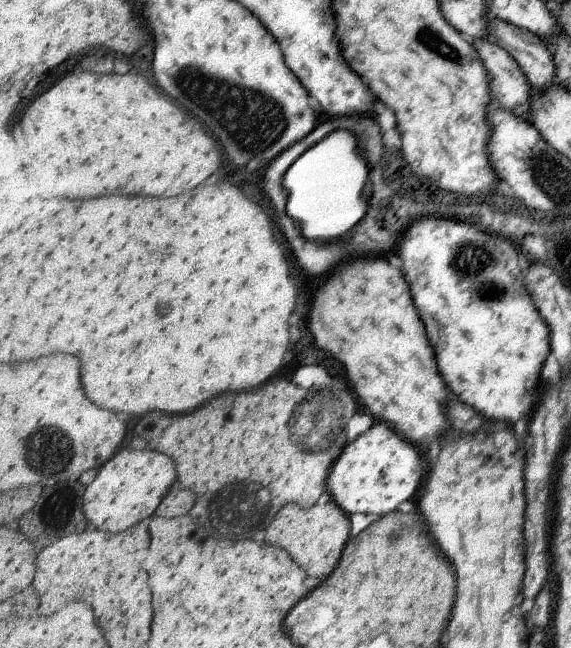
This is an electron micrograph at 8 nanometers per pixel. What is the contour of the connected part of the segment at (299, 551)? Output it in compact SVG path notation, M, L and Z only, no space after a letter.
M328 500L326 504L316 503L310 508L285 504L264 529L264 542L288 552L307 571L309 577L328 578L339 564L350 540L351 520L334 504L334 500Z

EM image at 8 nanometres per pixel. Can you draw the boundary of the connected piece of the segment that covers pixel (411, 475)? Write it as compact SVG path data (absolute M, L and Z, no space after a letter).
M374 424L344 446L328 474L327 490L332 494L332 498L348 511L348 514L364 513L384 517L386 514L395 512L402 502L412 500L412 496L422 486L422 478L424 478L424 464L418 452L400 436L396 436L386 424Z

